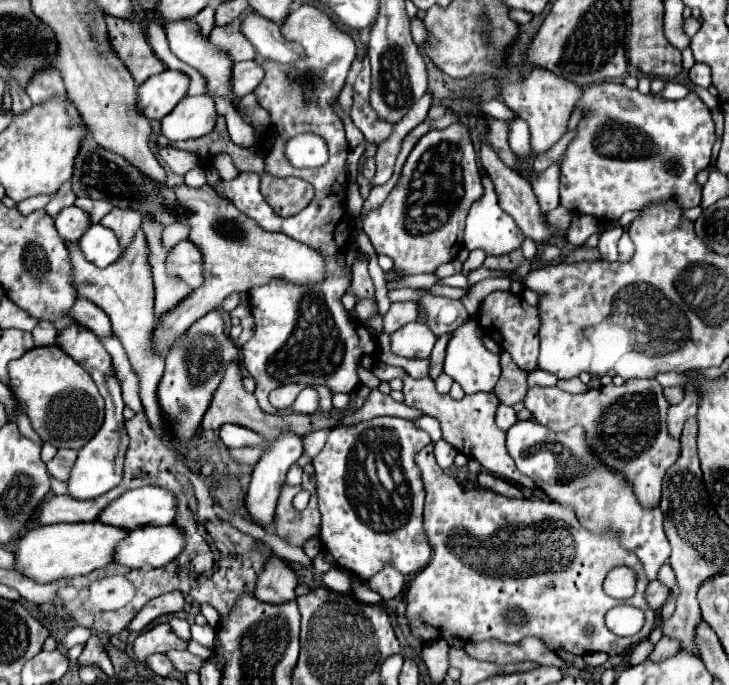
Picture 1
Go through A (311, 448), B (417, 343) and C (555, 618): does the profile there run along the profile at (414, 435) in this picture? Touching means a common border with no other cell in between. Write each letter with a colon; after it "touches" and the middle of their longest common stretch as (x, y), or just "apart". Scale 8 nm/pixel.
A: touches (323, 445)
B: apart
C: touches (424, 506)

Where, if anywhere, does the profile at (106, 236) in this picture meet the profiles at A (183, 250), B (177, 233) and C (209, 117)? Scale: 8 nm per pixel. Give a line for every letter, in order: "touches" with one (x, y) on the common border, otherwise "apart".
A: apart
B: apart
C: apart

